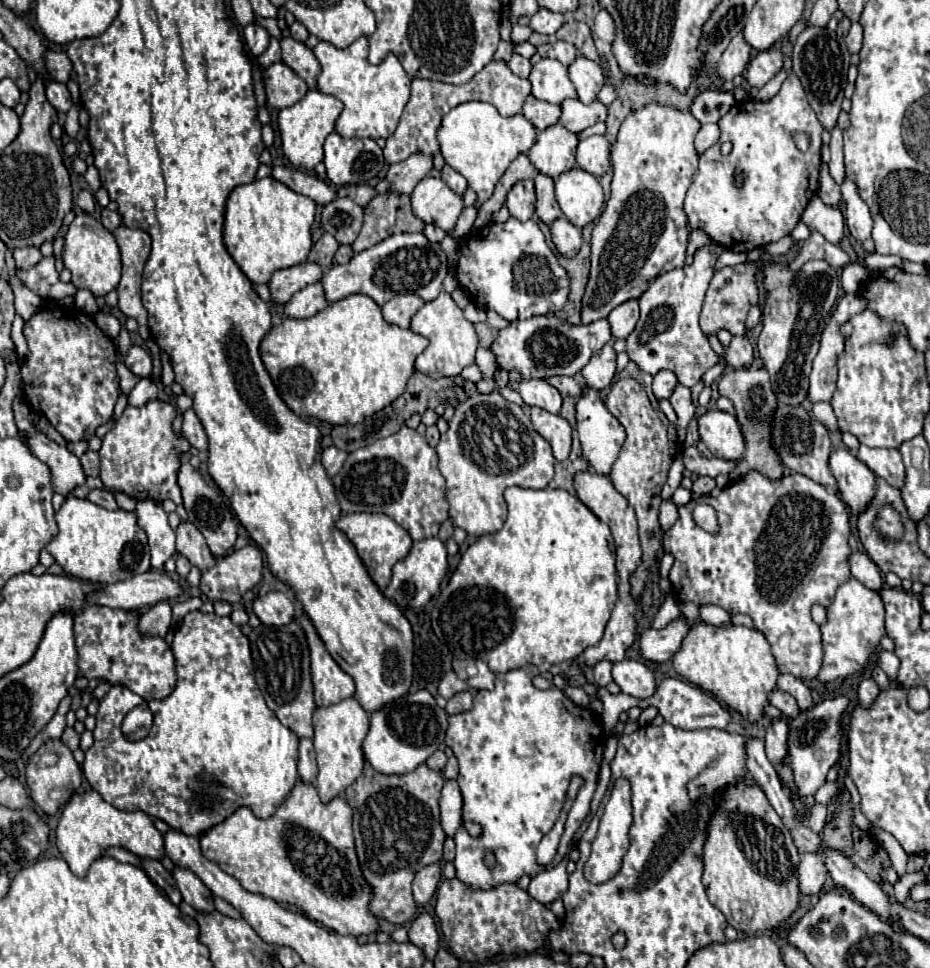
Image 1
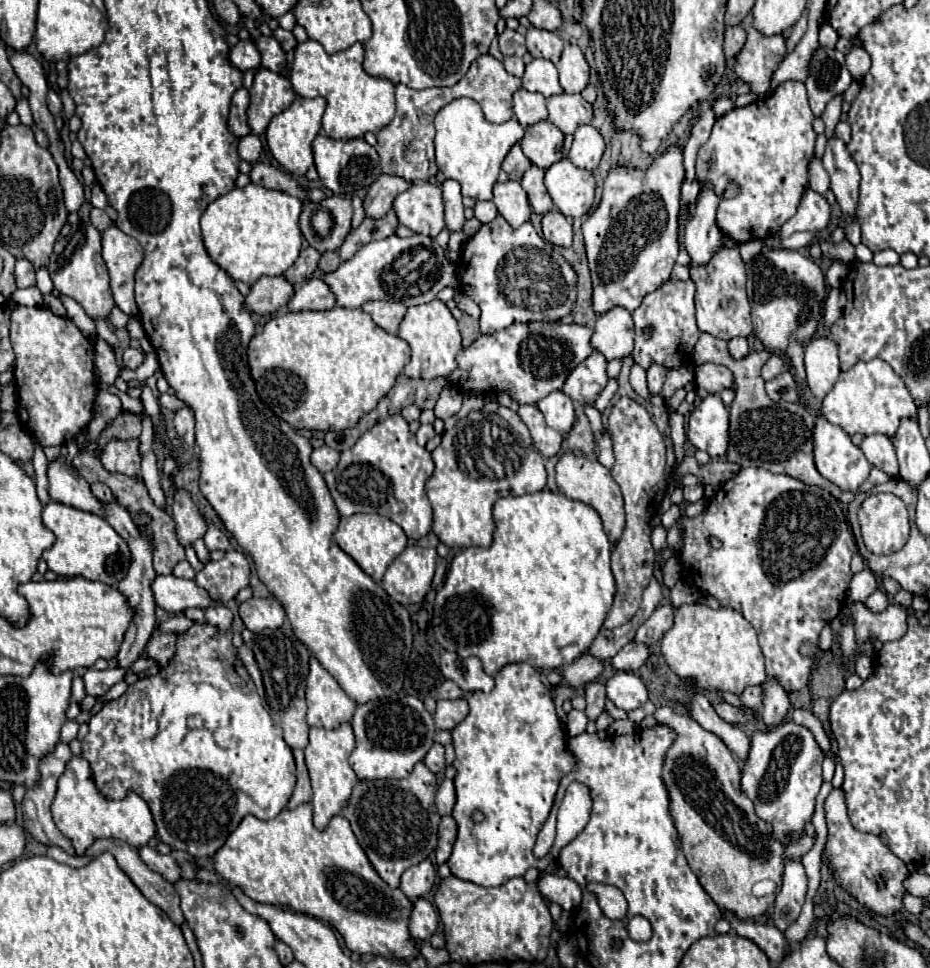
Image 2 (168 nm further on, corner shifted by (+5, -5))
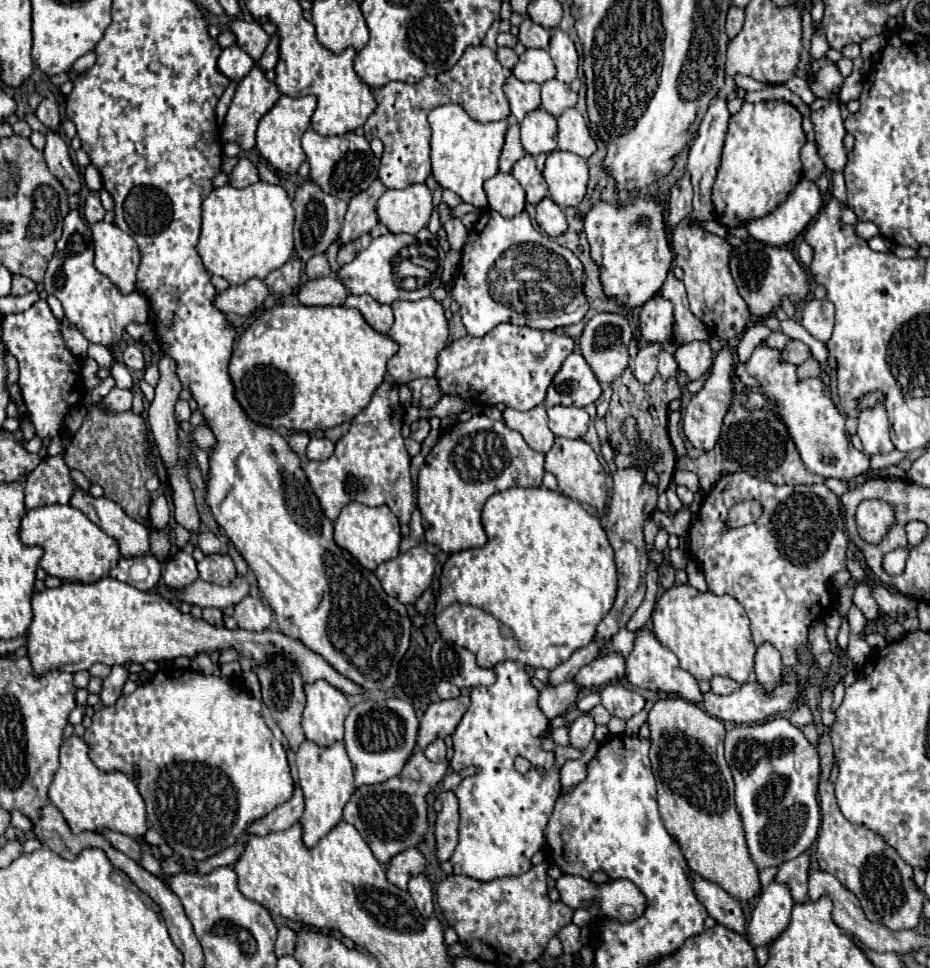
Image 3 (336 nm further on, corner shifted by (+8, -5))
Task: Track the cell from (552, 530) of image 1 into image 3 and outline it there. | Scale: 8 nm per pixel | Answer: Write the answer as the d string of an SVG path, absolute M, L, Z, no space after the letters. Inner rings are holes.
M540 486L540 488L510 488L510 490L504 490L504 492L492 494L484 504L482 526L484 526L486 536L488 536L486 546L456 552L446 560L446 564L442 568L440 594L436 598L436 610L434 610L438 632L444 640L454 642L454 644L474 652L478 656L478 666L482 666L482 668L494 668L502 660L514 660L514 662L520 662L520 664L530 666L530 668L554 670L554 666L558 666L560 662L566 662L566 658L570 658L570 654L574 650L584 648L592 642L592 638L596 636L598 622L610 612L610 608L614 604L616 564L614 564L612 546L606 538L606 532L600 526L600 520L596 516L588 514L580 502L564 496L562 492L552 492L552 490Z

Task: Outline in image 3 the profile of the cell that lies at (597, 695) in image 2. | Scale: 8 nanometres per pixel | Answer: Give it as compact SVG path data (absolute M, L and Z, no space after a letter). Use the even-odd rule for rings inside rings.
M582 714L570 726L570 744L576 748L586 748L594 736L594 718L590 714Z

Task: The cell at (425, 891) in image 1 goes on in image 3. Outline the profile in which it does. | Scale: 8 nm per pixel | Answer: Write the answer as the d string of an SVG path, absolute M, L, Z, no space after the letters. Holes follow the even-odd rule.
M404 850L402 854L394 856L394 860L390 862L390 866L386 868L386 876L388 880L398 886L400 890L408 888L410 878L424 874L426 872L426 860L422 856L420 850Z

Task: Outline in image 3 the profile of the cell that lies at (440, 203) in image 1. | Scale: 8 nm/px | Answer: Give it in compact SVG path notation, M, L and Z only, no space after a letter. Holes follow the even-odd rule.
M414 184L404 190L386 190L378 200L378 220L388 226L392 234L418 234L428 226L434 212L432 192L426 184Z

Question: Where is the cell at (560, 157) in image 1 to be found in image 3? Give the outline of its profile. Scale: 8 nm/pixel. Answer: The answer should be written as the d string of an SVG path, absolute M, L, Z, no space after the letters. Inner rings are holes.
M542 108L526 114L526 118L520 122L520 136L522 146L528 154L550 154L558 148L556 138L556 118Z

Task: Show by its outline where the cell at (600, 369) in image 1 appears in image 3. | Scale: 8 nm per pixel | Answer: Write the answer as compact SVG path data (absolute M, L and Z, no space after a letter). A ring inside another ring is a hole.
M574 352L570 354L570 358L566 358L560 372L554 376L554 382L550 384L546 396L546 406L562 404L562 406L584 408L588 404L594 404L600 394L602 386L596 374L582 358L582 354Z

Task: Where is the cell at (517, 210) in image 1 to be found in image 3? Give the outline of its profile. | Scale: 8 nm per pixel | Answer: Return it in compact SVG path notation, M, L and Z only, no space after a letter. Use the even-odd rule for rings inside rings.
M498 172L490 180L484 182L486 196L490 198L490 208L500 212L504 218L518 216L526 206L526 196L522 186L512 174Z

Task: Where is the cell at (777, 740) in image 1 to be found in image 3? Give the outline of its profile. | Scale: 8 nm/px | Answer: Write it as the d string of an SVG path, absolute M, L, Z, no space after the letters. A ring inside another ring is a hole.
M760 646L756 652L754 674L766 692L772 692L774 688L778 688L782 680L782 672L784 670L782 670L782 660L778 650L774 650L774 646Z

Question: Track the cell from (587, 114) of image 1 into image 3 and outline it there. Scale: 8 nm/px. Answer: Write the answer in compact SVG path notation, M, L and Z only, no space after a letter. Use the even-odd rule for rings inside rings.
M556 78L542 84L542 108L552 116L560 116L566 108L576 106L576 94L568 84L558 82Z

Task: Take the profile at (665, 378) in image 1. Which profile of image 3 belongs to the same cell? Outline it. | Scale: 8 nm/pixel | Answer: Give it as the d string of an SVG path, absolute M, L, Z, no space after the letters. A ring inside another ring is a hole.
M646 344L640 346L638 356L634 358L634 376L640 384L650 384L656 376L656 366L658 366L658 354L664 350L662 344Z

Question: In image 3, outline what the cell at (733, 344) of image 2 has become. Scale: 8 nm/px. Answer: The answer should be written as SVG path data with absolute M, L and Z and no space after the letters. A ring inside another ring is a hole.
M726 344L714 358L714 366L710 372L710 378L706 380L704 388L692 396L688 408L682 414L682 426L684 434L690 440L690 444L702 452L712 450L722 428L722 420L730 408L732 402L732 388L730 388L730 372L734 370L734 350Z

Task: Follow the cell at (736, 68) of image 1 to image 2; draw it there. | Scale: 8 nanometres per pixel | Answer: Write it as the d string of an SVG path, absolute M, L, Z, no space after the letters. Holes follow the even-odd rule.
M729 26L725 32L725 56L727 60L735 58L735 54L745 44L745 30L741 26Z

